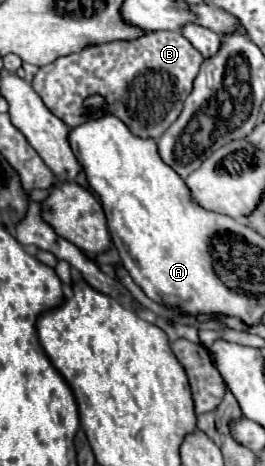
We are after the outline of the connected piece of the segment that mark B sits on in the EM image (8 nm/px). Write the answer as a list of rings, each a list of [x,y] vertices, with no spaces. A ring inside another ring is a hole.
[[[148,32],[140,40],[132,40],[132,44],[100,44],[72,56],[62,56],[60,60],[54,60],[38,70],[32,88],[42,98],[46,108],[70,128],[72,124],[80,124],[80,116],[84,116],[84,98],[100,92],[108,100],[108,112],[116,112],[116,116],[120,116],[120,120],[124,120],[136,136],[160,138],[182,112],[182,102],[192,92],[192,84],[202,62],[204,58],[200,52],[196,52],[196,48],[180,32]]]

